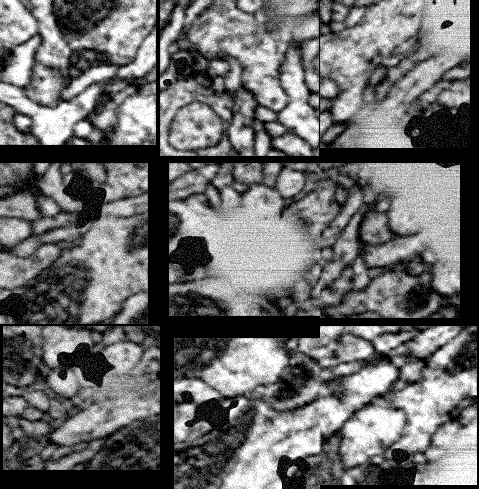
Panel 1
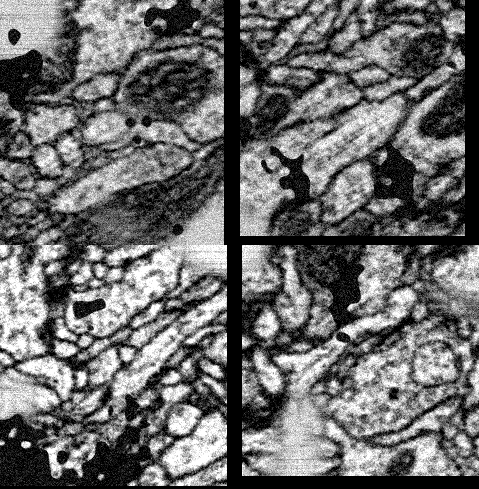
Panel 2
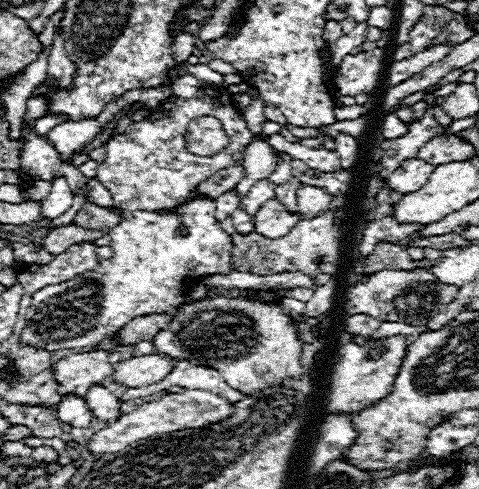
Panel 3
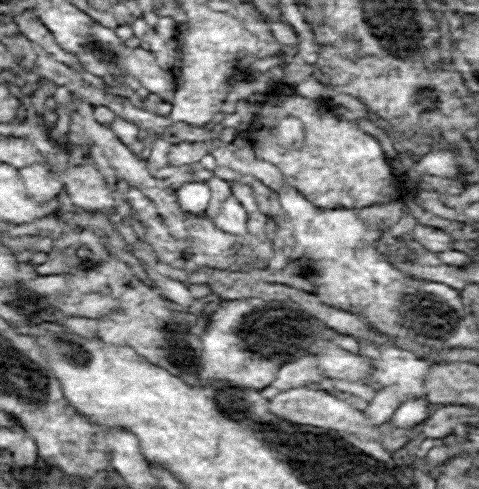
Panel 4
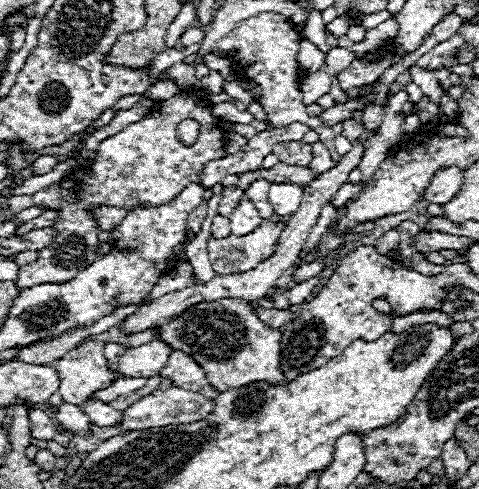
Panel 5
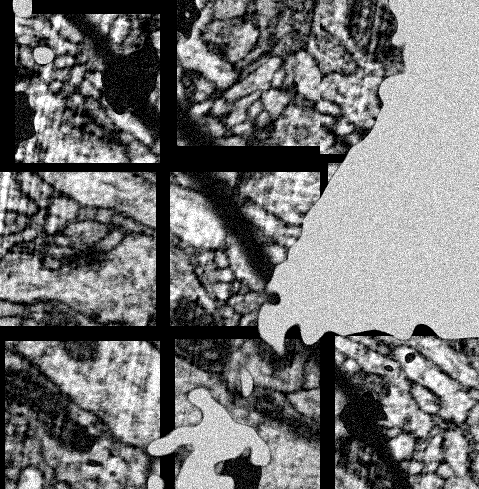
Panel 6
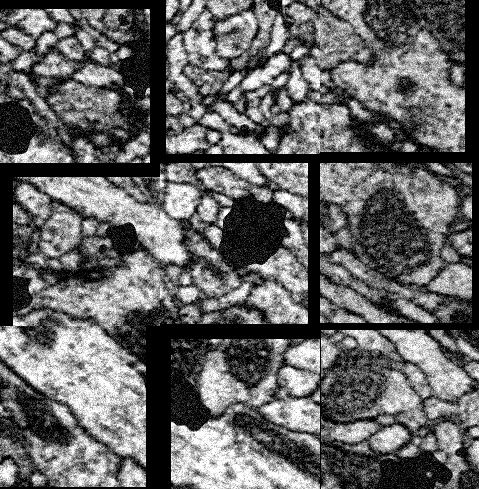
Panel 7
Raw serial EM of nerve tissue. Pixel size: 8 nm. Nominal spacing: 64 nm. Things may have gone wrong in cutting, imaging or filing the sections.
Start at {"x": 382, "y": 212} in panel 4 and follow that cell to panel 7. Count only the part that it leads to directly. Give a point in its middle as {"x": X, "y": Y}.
{"x": 334, "y": 220}

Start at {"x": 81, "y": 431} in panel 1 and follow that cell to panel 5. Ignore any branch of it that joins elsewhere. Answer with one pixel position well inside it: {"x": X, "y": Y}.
{"x": 176, "y": 406}

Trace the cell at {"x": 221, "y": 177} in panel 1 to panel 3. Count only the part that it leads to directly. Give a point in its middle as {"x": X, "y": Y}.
{"x": 228, "y": 203}

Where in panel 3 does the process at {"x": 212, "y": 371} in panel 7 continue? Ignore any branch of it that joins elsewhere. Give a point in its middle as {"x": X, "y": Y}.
{"x": 254, "y": 344}

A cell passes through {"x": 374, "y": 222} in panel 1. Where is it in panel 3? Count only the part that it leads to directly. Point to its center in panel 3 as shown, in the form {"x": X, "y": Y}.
{"x": 379, "y": 229}

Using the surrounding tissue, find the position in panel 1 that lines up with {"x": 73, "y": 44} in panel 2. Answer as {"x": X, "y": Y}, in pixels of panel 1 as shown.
{"x": 77, "y": 286}

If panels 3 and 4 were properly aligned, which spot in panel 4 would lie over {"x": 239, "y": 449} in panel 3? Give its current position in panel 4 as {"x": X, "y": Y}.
{"x": 268, "y": 444}

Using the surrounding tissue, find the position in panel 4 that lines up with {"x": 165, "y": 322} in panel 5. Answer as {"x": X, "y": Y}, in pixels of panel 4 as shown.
{"x": 313, "y": 322}

